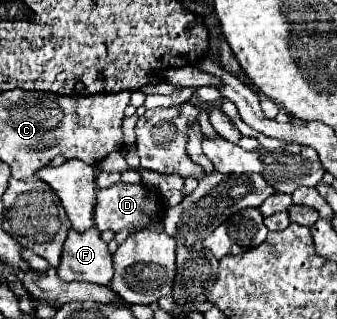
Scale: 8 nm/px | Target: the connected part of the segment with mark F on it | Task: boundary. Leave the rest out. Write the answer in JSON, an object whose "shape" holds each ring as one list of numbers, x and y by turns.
{"shape":[[96,226,86,232,70,230,64,242,58,276,64,282,84,280,102,286,110,284,114,276,114,262,108,244,100,238,100,230]]}

